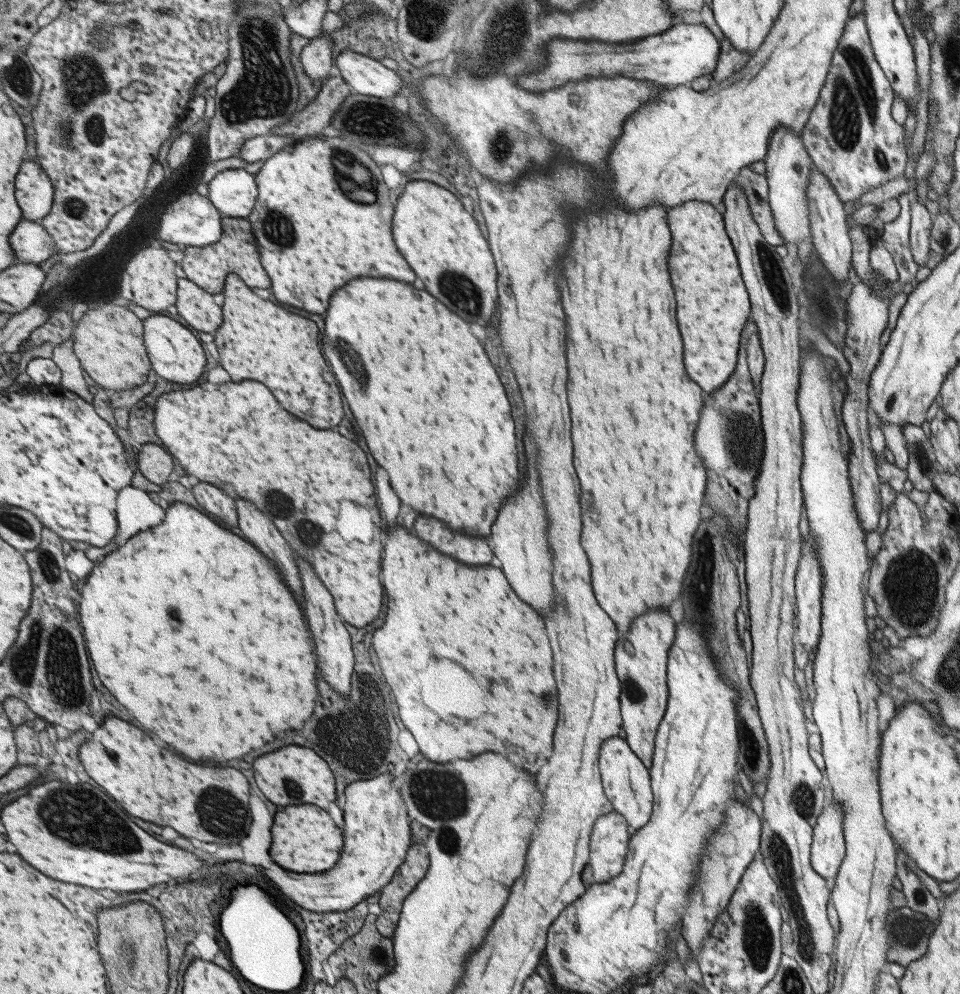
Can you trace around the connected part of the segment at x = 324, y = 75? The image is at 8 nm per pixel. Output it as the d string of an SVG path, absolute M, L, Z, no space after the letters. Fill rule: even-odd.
M333 33L312 39L303 49L301 61L303 61L303 66L308 76L314 80L328 79L329 72L331 72L331 68L333 68L333 58L331 54L333 54L333 46L335 46L337 42L331 37L331 34Z

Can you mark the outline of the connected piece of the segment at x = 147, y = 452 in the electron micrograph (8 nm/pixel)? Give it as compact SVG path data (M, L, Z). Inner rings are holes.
M145 443L137 453L138 468L151 482L159 485L165 484L171 472L175 470L173 457L173 454L163 445Z

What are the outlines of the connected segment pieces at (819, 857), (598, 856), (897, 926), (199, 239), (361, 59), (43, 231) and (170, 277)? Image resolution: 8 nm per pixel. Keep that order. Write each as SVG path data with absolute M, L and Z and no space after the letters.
M832 801L817 815L813 831L812 867L833 885L837 869L845 856L846 846L842 833L843 809Z
M609 812L593 824L587 867L593 883L604 883L621 874L629 841L628 821L618 812Z
M907 907L889 910L886 924L890 934L888 960L906 967L911 961L921 957L935 924L936 921L927 920L924 914Z
M197 193L181 195L171 203L162 215L158 224L158 234L161 240L186 247L207 247L219 243L224 234L224 215L217 209L208 196Z
M345 49L336 58L336 66L356 94L390 99L398 92L405 92L399 76L376 58Z
M25 219L12 232L17 261L40 265L57 253L56 240L41 222Z
M163 247L144 248L126 264L125 272L122 274L120 294L147 310L163 313L163 310L167 310L169 306L177 304L178 288L175 270L179 269L179 265L171 258L169 250Z

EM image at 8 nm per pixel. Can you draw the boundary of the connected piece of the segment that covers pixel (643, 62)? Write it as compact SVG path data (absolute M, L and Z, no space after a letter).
M676 21L673 28L660 32L661 36L653 35L645 37L645 40L637 40L633 44L601 44L601 42L575 42L575 40L553 40L553 44L549 44L549 64L545 70L535 72L535 74L527 74L519 76L517 82L523 88L529 90L547 90L553 86L559 86L567 80L579 80L587 74L591 76L611 76L611 74L621 74L621 76L633 76L637 80L645 80L653 82L660 87L673 88L679 85L687 86L693 78L711 74L711 70L715 68L717 62L717 54L719 54L719 44L717 40L699 24L685 24Z

